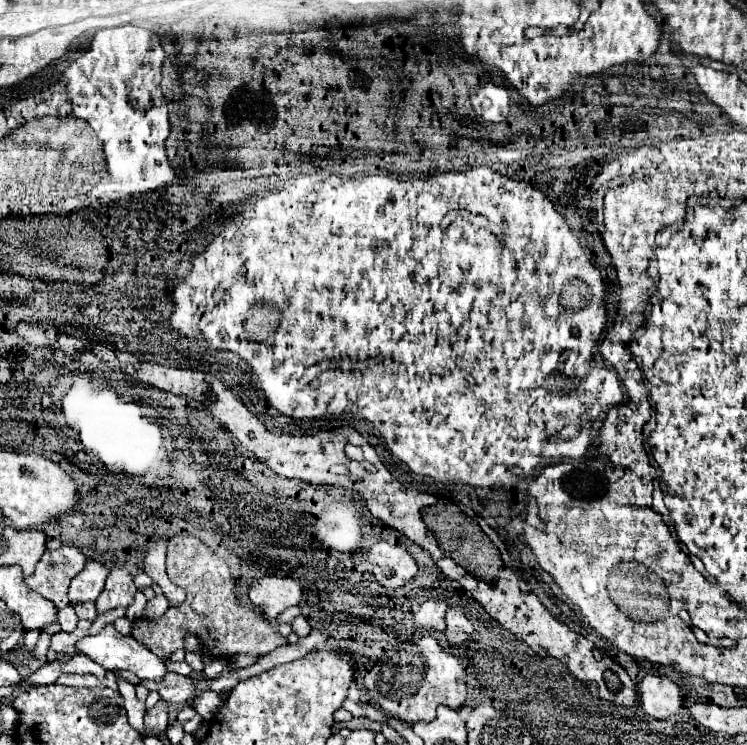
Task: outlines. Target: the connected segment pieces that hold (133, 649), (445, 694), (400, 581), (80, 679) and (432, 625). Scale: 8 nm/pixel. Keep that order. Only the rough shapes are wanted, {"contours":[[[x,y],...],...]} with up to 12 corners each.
{"contours":[[[106,624],[76,642],[104,670],[162,678],[164,660]],[[434,636],[388,650],[364,676],[384,714],[460,710],[464,666]],[[388,542],[368,550],[368,570],[392,590],[418,572],[410,552]],[[62,674],[56,684],[98,686],[92,674]],[[436,598],[426,600],[416,612],[416,624],[442,632],[448,606]]]}

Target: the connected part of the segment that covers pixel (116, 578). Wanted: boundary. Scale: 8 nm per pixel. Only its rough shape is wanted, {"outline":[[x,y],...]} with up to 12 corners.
{"outline":[[114,568],[96,600],[98,614],[128,608],[138,592],[124,568]]}

